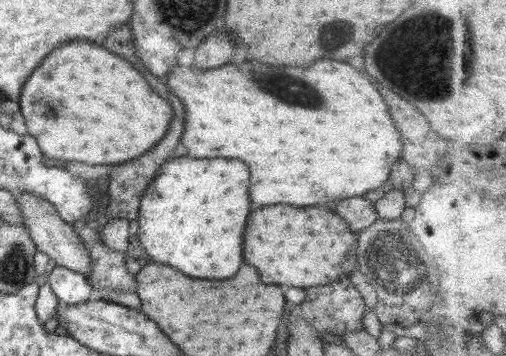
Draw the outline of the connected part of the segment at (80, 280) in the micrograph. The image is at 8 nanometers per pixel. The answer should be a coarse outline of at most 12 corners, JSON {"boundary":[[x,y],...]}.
{"boundary":[[56,265],[45,275],[60,304],[94,296],[84,275]]}

